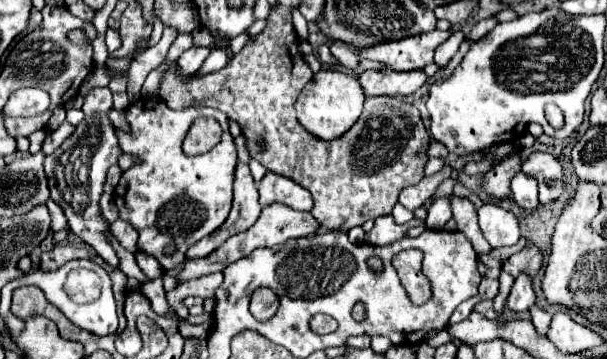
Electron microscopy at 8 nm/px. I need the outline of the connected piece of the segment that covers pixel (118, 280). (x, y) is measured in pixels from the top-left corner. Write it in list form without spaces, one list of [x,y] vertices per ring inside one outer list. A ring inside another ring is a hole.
[[[104,261],[101,265],[106,268],[113,282],[112,290],[117,303],[117,314],[119,319],[119,327],[116,333],[118,334],[118,332],[121,332],[124,330],[124,328],[126,328],[126,317],[124,315],[123,305],[125,301],[126,284],[128,278],[122,271],[119,269],[111,268]]]

